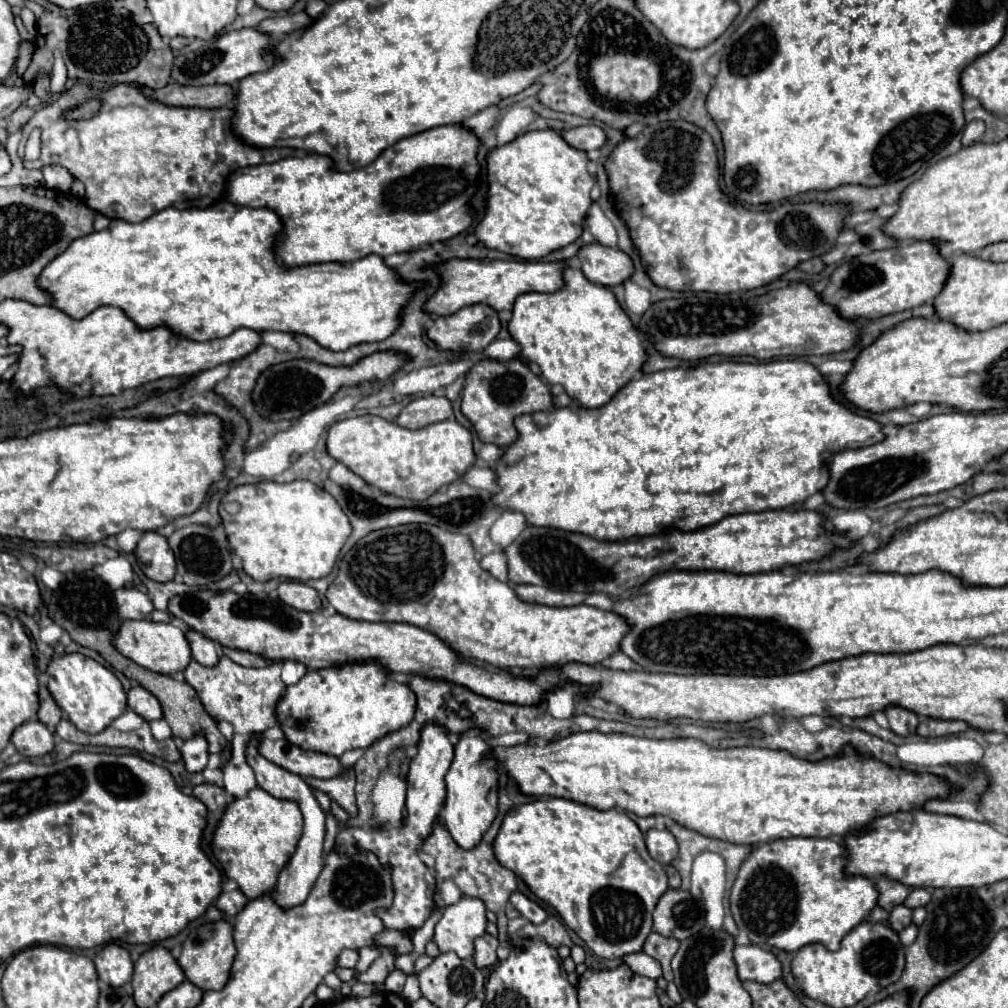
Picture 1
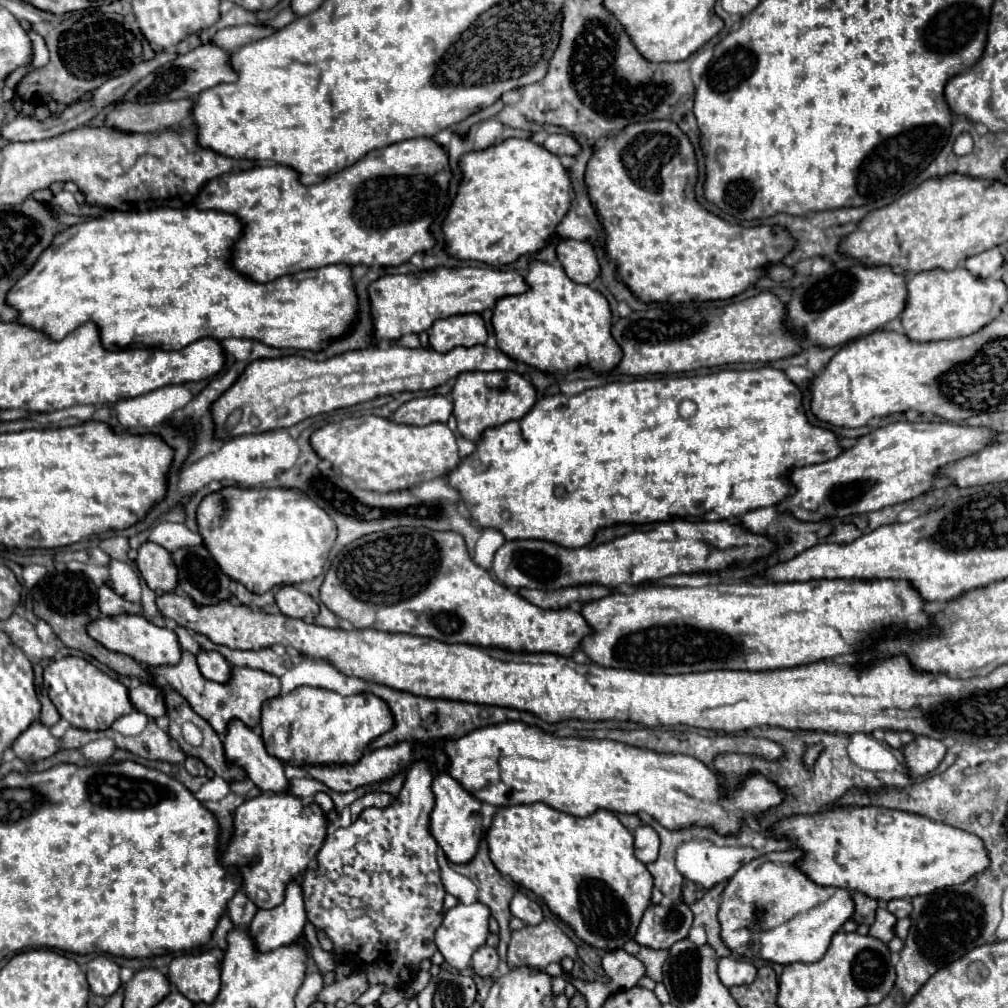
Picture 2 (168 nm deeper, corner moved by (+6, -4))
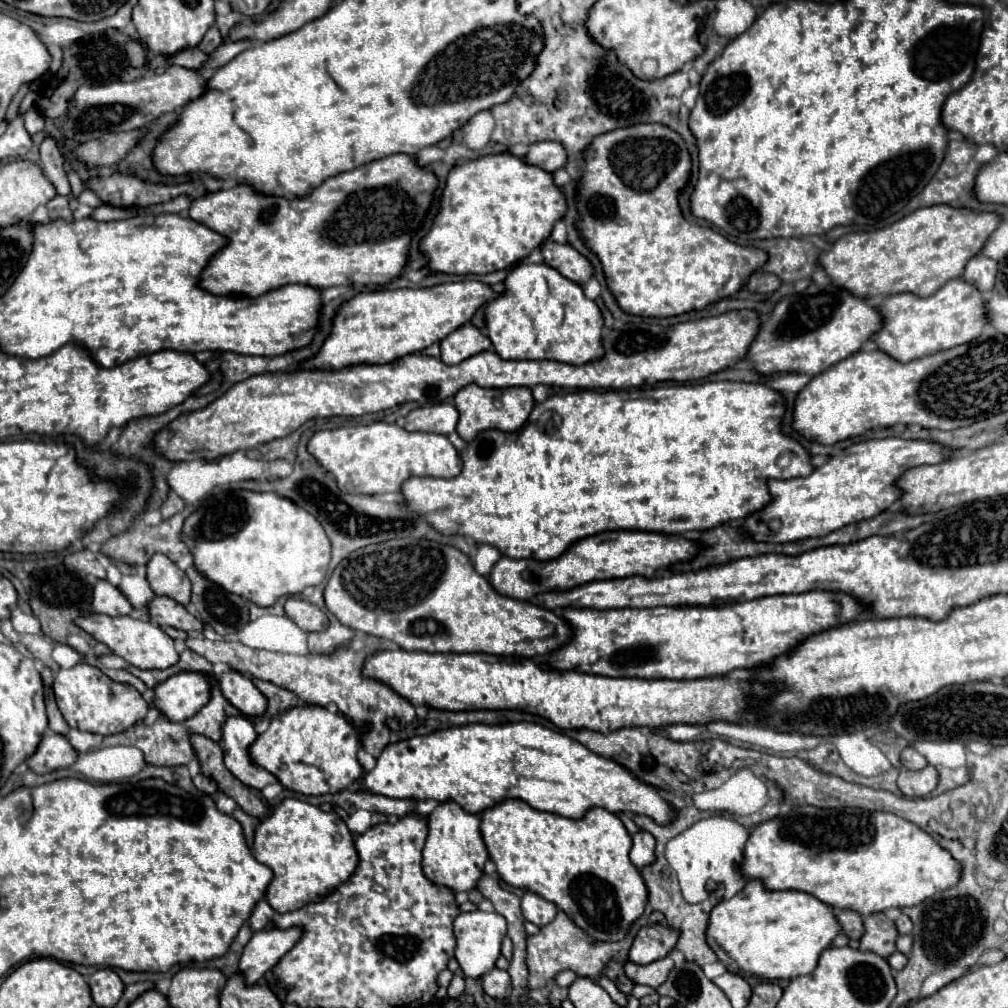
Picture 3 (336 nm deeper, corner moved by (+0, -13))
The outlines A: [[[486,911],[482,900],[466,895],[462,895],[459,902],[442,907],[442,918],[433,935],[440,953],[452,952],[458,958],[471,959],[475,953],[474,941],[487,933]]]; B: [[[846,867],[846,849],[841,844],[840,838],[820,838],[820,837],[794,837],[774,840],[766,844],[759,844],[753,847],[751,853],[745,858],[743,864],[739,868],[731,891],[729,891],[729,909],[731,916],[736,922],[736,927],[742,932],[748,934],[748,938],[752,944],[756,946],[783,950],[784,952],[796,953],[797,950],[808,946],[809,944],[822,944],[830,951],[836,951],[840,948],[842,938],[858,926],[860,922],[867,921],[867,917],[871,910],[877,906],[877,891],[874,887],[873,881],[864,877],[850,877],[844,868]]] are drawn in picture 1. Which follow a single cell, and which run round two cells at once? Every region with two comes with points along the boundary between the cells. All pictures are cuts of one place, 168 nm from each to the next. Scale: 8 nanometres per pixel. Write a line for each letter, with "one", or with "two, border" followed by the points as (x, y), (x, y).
A: one
B: one

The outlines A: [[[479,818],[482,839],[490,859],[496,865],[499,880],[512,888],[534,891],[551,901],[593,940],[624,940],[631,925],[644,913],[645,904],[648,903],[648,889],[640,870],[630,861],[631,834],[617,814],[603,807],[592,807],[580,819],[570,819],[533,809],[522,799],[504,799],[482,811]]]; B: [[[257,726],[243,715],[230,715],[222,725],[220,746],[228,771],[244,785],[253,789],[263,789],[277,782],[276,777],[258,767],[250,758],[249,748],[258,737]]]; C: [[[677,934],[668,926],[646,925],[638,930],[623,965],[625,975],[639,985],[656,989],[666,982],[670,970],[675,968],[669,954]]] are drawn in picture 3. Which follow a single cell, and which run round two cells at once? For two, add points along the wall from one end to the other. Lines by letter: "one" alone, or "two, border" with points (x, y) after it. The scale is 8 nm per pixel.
A: one
B: one
C: two, border (668, 956), (663, 956), (646, 964), (627, 961)

